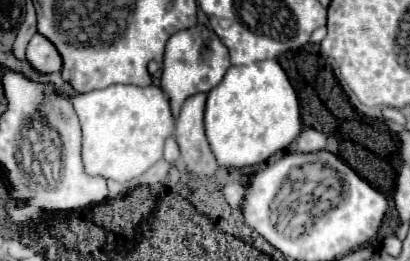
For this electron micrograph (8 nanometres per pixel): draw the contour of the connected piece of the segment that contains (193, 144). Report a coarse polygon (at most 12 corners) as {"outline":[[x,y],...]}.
{"outline":[[204,92],[186,98],[174,136],[186,168],[212,176],[218,162],[204,134]]}

